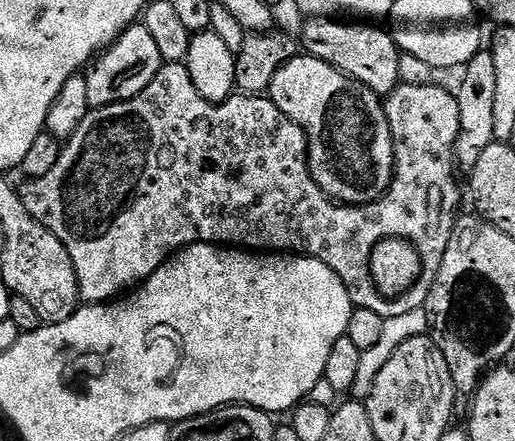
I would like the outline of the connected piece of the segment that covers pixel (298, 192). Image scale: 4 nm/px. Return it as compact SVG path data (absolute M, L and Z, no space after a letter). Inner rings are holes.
M165 62L164 67L134 96L125 102L110 104L109 106L97 106L89 109L86 120L78 124L78 132L63 143L58 164L46 172L46 176L33 178L25 181L19 187L22 204L26 204L26 212L38 220L70 252L70 260L74 264L74 272L78 280L80 297L88 304L107 304L131 291L133 288L143 284L166 259L172 257L177 250L183 250L185 246L195 246L197 244L215 244L220 248L243 248L249 252L287 252L292 256L307 256L316 258L322 264L326 264L342 280L346 292L350 296L353 307L378 312L378 316L393 318L403 316L406 312L414 312L421 309L427 303L430 296L430 288L438 276L438 268L442 268L442 260L446 256L446 248L452 239L452 233L456 227L456 219L461 213L460 210L460 182L456 179L458 167L456 164L456 141L460 132L460 117L458 116L458 100L451 89L443 90L437 84L427 86L399 85L396 91L387 95L384 102L386 120L390 120L390 132L394 140L394 156L396 157L396 174L392 178L390 188L384 193L383 198L378 202L371 202L365 206L346 206L338 202L333 202L322 192L322 188L316 185L315 178L312 177L312 169L308 167L308 137L302 132L294 120L290 120L278 109L267 96L233 96L224 102L211 102L202 100L198 88L194 88L194 80L190 80L190 72L184 62ZM397 238L400 242L409 242L416 249L416 254L420 257L420 263L416 266L416 286L409 290L379 290L376 282L392 282L396 274L392 270L376 270L372 274L372 253L376 246L383 242L392 242Z

